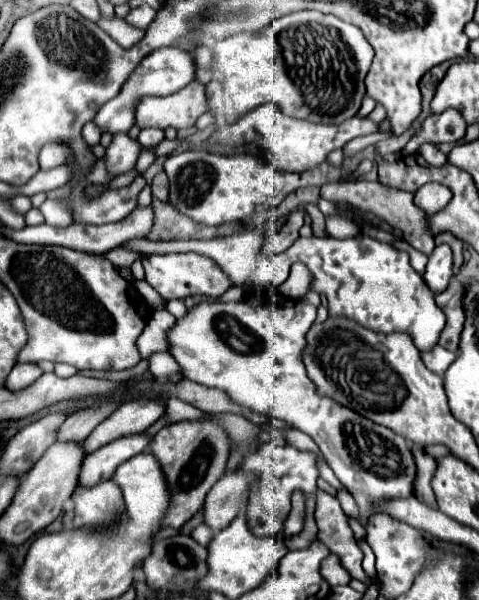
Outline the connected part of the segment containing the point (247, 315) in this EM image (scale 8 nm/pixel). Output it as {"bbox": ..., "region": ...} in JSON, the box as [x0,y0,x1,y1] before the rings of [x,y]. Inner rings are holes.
{"bbox":[167,293,415,525],"region":[[[307,293],[303,299],[277,297],[275,301],[257,301],[255,295],[229,303],[201,301],[167,331],[169,351],[185,379],[223,389],[235,403],[287,421],[307,433],[355,497],[361,509],[361,525],[367,525],[369,507],[377,499],[413,495],[415,461],[401,435],[317,395],[301,363],[301,349],[319,305],[319,293]]]}

